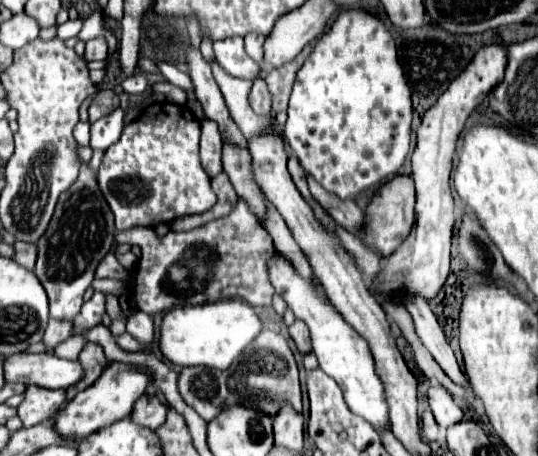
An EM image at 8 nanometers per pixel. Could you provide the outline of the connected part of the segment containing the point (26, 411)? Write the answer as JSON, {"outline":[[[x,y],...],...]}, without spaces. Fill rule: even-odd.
{"outline":[[[28,385],[24,401],[18,407],[18,417],[22,419],[24,427],[44,423],[52,415],[56,415],[56,411],[64,401],[66,401],[64,389],[44,389],[44,387]]]}

